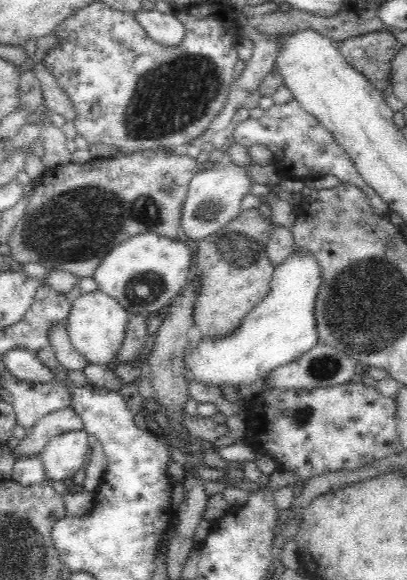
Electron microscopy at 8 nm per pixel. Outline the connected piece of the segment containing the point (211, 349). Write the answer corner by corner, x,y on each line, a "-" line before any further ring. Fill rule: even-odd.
295,252
287,258
283,260
283,263
276,265
274,267
272,279
269,285
269,291
267,295
259,301
259,304
247,313
246,317
243,317
242,323
232,331
230,335
224,336
223,338
215,338
215,337
202,337
195,348
191,353
186,353
183,364
186,366
186,379
188,379
188,383
201,383
206,387
227,387
227,385
231,385
235,387
236,390
239,390
240,386
251,386
255,384
261,378
267,377
271,372
273,372
277,367
281,367
280,365
285,365
285,363
289,363
291,361
295,361
295,359
299,359
303,353
310,351
316,344
318,344
318,334
316,327
316,320
314,315
314,306
315,306
315,297
317,297
317,291
319,291
319,283
321,283
321,270
319,270
319,264
317,264
317,260
315,257
311,256
311,254
307,254
307,252

